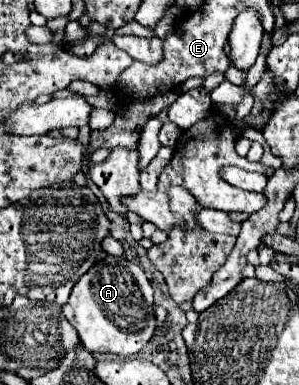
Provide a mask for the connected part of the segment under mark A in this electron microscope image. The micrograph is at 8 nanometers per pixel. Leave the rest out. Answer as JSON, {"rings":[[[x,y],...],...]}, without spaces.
{"rings":[[[105,256],[101,262],[97,262],[89,272],[85,272],[79,282],[73,286],[73,292],[69,296],[69,302],[63,306],[63,316],[71,322],[71,326],[77,330],[83,346],[91,352],[111,352],[117,356],[131,356],[139,352],[149,338],[153,336],[153,330],[157,328],[155,316],[153,316],[153,288],[147,280],[141,266],[129,262],[125,256]]]}

